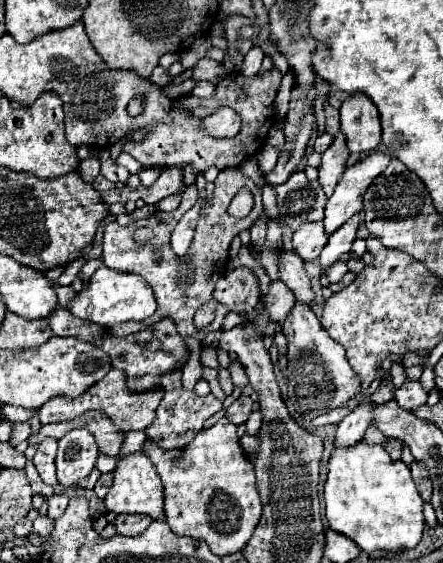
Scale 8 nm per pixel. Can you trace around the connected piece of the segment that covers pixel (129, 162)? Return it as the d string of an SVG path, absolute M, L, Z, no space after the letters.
M121 152L119 156L117 156L117 160L115 160L119 166L125 166L131 174L135 174L135 172L139 172L139 162L131 156L131 154L127 154L127 152Z

